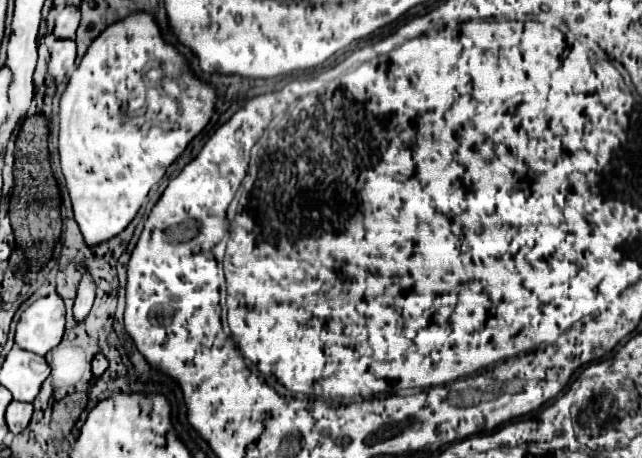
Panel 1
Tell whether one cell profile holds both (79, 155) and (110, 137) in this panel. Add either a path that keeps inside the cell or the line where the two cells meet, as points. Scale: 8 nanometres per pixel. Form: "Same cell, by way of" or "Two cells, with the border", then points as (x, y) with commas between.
Same cell, by way of (94, 146)

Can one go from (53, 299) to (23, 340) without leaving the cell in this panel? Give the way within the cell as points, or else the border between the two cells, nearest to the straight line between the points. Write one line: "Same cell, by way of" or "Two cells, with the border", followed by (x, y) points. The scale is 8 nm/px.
Same cell, by way of (40, 320)

